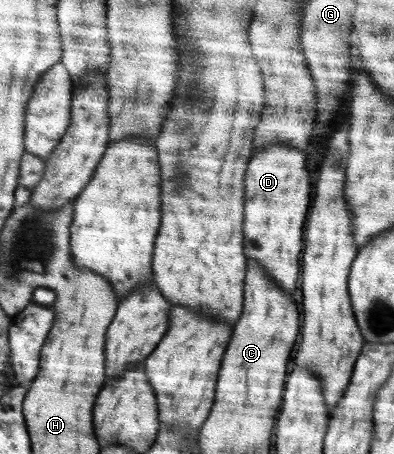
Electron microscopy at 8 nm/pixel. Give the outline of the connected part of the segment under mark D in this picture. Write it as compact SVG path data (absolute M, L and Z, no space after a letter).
M274 144L254 151L251 168L247 168L247 260L259 261L278 281L279 287L294 296L295 280L299 276L299 256L303 248L303 226L311 202L311 180L307 172L307 155L291 145Z

